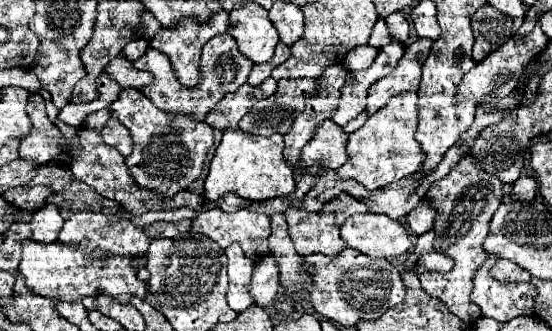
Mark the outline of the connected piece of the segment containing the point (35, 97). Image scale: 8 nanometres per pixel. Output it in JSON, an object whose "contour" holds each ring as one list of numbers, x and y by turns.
{"contour":[[40,93,30,95,26,115,29,116,33,127,20,141,20,157,34,159,38,165,44,165,54,159,67,142,62,139,61,131,48,119]]}

